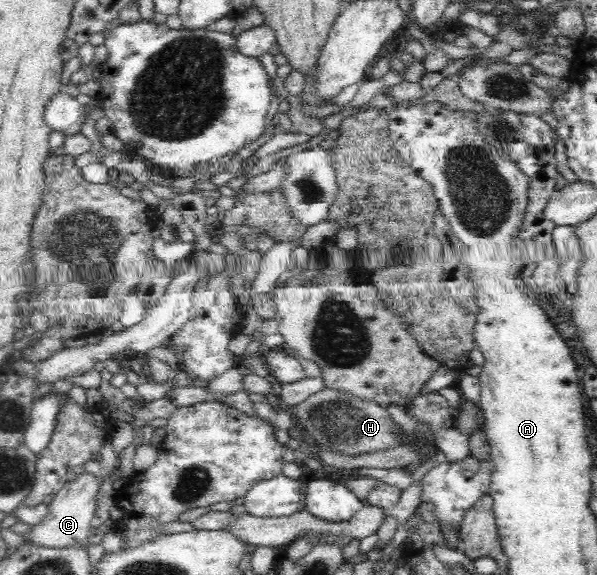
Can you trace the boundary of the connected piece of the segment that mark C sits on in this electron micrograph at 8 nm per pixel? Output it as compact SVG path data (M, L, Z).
M83 470L77 471L74 481L67 482L49 504L50 511L46 519L38 525L32 526L32 531L24 535L26 542L42 548L85 548L89 547L88 539L91 537L90 522L96 517L98 511L98 493L100 493L100 478L94 473Z

